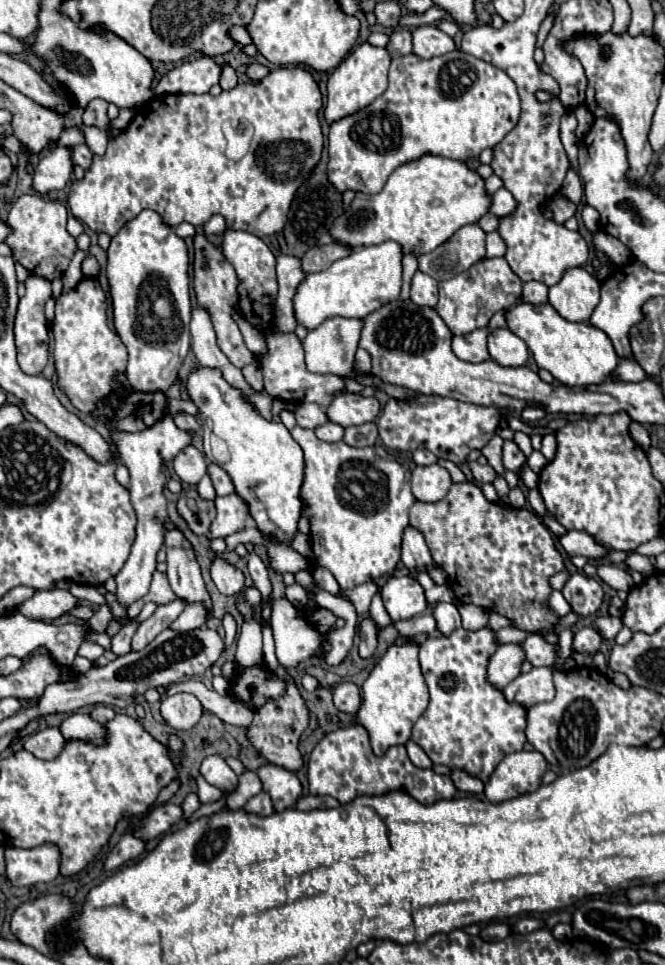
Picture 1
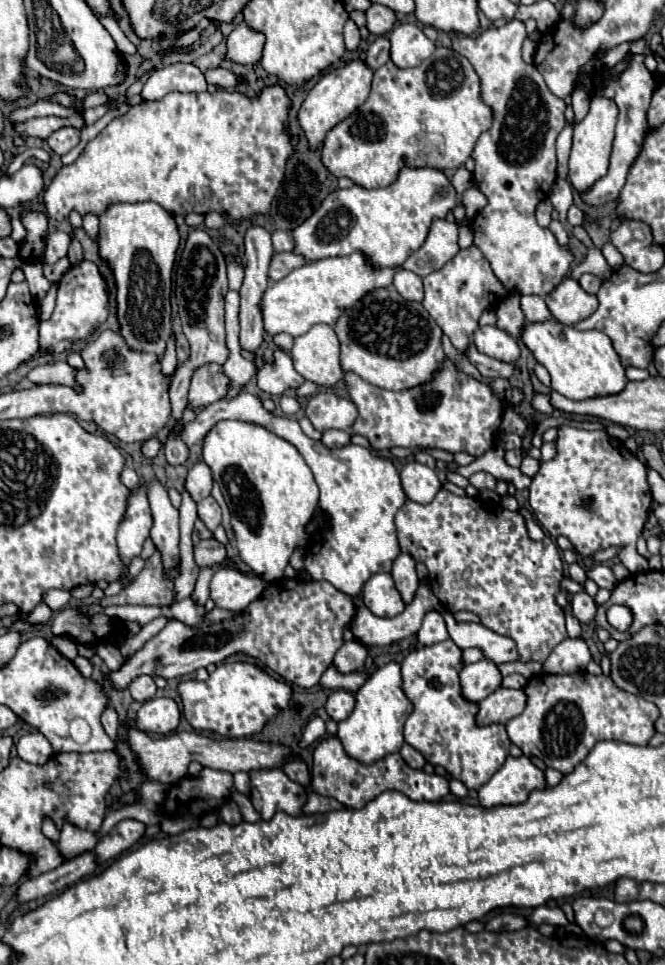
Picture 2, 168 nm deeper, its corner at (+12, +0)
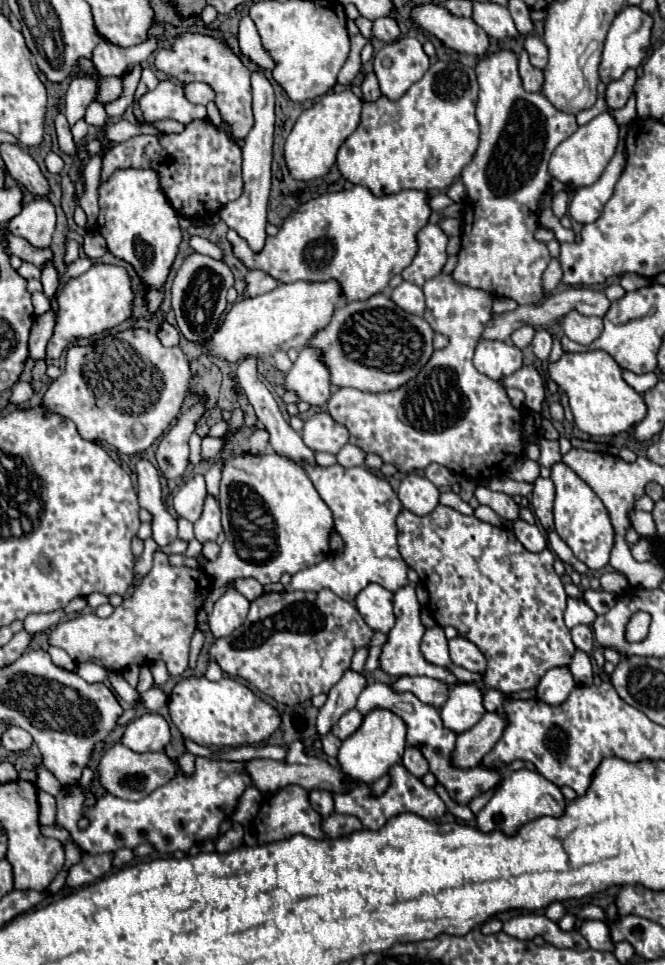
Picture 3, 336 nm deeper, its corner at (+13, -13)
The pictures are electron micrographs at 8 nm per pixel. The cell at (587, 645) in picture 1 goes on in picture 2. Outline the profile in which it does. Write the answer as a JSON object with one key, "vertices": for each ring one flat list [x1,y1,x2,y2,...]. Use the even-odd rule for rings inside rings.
{"vertices":[[567,637,551,651,543,667,545,667,545,673,565,675,565,673,585,671,589,661,591,661,591,653,587,643,583,639]]}

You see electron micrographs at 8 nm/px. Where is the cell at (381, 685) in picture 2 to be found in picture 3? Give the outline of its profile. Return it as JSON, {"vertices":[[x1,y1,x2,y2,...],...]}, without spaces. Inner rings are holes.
{"vertices":[[374,710,368,716,364,716,362,726,350,738,346,738,342,742,340,752,338,752,338,764,352,778,372,784,378,778,382,778,384,774,388,774,388,768,392,768,392,764,402,760,404,748,406,748,404,720,400,720,390,710]]}

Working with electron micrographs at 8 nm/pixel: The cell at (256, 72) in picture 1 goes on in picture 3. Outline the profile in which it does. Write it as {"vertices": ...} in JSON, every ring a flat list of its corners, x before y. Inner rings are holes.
{"vertices":[[192,82,192,84,186,84,184,86,184,94,188,96,188,100,192,102,192,104,208,104,208,102,212,102,214,100,214,90,208,86,208,84,204,84,204,82]]}

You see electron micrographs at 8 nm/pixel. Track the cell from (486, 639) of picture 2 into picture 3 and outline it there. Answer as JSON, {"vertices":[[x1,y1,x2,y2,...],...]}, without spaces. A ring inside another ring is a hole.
{"vertices":[[456,636,456,638,448,640,448,646,450,646,450,658,456,666,462,666,462,668,466,668,470,672,478,672,478,674,482,674,486,670,484,654,470,640]]}

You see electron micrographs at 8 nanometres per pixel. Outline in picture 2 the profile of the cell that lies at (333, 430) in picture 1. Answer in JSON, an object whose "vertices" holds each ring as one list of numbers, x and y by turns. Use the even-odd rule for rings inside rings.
{"vertices":[[329,429,329,431,323,433,321,443,325,447,341,447,341,445,347,445,349,443,349,433,347,431,339,431,339,429]]}

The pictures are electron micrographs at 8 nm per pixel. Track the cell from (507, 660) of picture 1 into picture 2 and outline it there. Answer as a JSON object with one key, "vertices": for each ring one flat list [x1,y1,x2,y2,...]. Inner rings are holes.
{"vertices":[[481,659,477,663,465,665,461,671,461,687,463,695,469,701,479,703,489,693,501,687,501,671,495,663,489,663,489,659]]}

